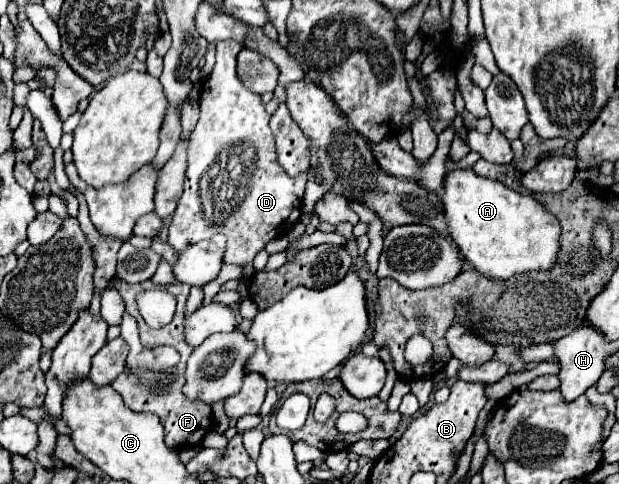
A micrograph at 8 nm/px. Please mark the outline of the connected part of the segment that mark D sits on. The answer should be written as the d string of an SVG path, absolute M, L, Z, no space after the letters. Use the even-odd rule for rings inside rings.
M222 40L216 48L216 66L212 74L202 82L200 92L200 118L190 134L188 168L184 178L184 194L174 212L174 220L168 232L168 244L180 252L194 242L208 240L216 234L226 236L226 262L248 264L264 246L278 236L284 236L300 218L302 196L306 188L306 174L288 176L278 164L274 138L270 132L270 114L264 110L262 96L244 88L236 74L236 56L242 50L242 42Z

